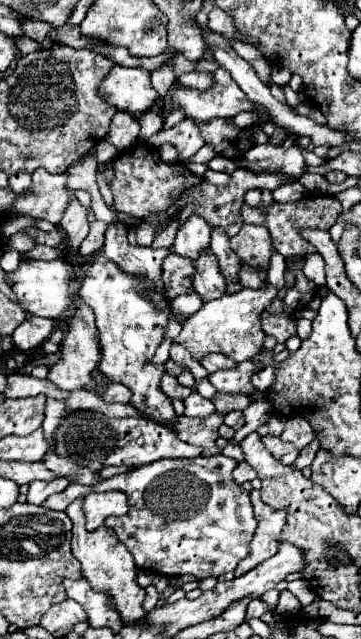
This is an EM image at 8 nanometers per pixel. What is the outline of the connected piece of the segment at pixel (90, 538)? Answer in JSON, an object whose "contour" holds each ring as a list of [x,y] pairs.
{"contour":[[[82,498],[74,500],[68,508],[66,514],[74,522],[74,538],[72,538],[72,554],[74,558],[82,564],[82,574],[88,580],[88,584],[94,590],[100,590],[110,596],[112,608],[122,616],[122,622],[140,622],[140,618],[146,618],[148,612],[144,610],[144,588],[136,582],[136,564],[132,554],[128,554],[126,546],[116,538],[112,530],[106,526],[88,532],[84,528],[84,514],[82,514]]]}

